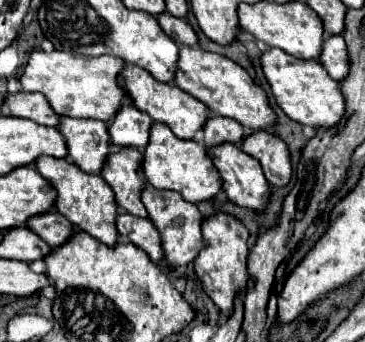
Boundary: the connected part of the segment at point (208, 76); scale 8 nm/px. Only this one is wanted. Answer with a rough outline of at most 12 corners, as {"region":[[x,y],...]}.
{"region":[[181,46],[173,82],[249,130],[275,124],[267,94],[227,56]]}

